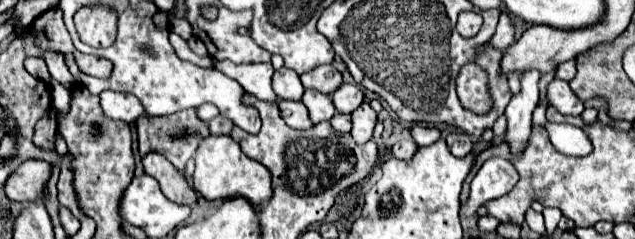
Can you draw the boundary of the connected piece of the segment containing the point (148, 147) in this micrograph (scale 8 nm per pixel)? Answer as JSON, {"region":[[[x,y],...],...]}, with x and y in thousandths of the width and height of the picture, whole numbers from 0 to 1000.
{"region":[[[293,456],[280,464],[265,490],[249,490],[249,498],[224,498],[224,515],[214,515],[217,531],[217,598],[220,598],[220,649],[239,640],[255,640],[277,707],[290,707],[293,674],[306,649],[312,598],[328,565],[328,523],[318,515],[309,490],[309,456]]]}

